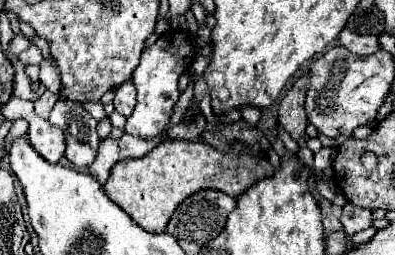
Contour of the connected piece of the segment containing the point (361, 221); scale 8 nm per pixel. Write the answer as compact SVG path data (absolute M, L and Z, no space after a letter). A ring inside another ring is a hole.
M347 202L343 206L341 224L343 224L343 230L347 230L347 234L361 232L371 226L371 210L365 210L365 208L359 208L359 206Z

